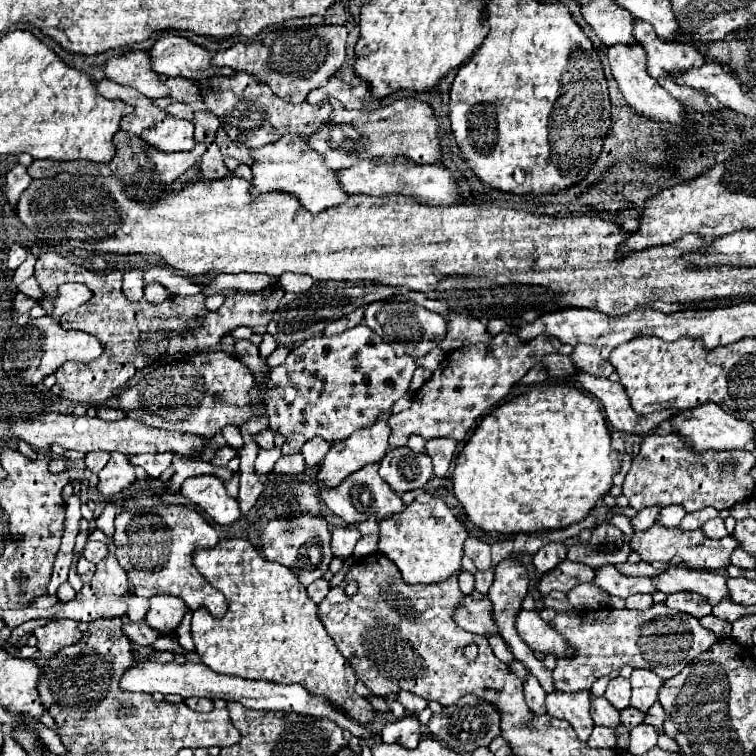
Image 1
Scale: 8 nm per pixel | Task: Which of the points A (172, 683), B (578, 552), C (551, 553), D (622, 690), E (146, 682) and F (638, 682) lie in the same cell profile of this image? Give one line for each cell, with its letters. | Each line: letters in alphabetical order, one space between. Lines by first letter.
A E
B
C
D
F

